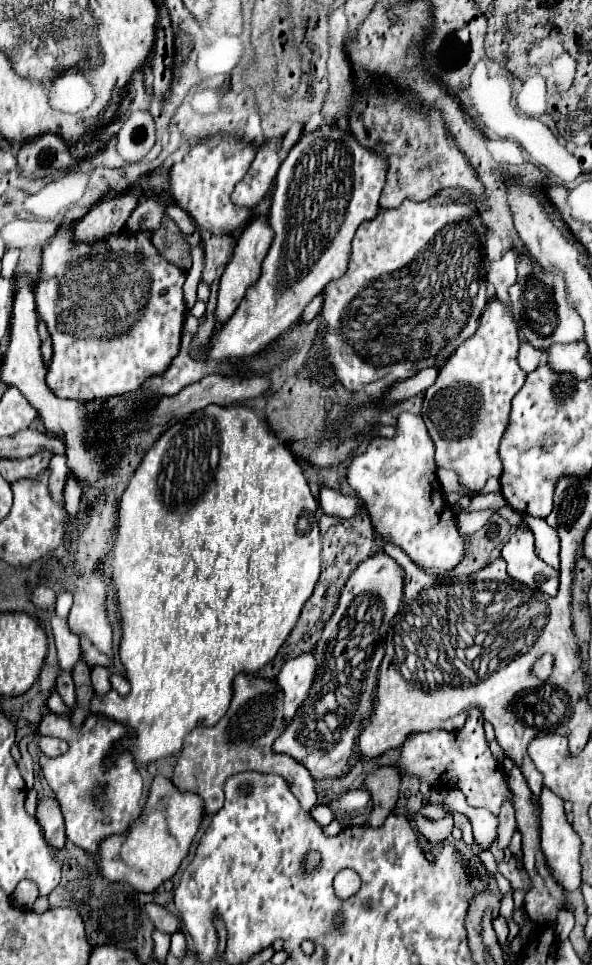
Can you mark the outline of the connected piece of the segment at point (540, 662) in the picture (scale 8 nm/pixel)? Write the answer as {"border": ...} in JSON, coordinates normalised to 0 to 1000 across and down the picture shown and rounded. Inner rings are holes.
{"border":[[[919,678],[905,684],[905,688],[899,690],[899,698],[912,705],[922,705],[929,698],[932,698],[932,692],[936,692],[936,680],[932,678]]]}

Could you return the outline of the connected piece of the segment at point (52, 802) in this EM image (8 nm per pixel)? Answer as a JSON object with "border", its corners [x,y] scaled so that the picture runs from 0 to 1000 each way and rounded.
{"border":[[[91,825],[81,827],[68,827],[64,829],[64,837],[61,837],[61,850],[71,856],[71,862],[78,866],[78,870],[91,877],[91,879],[106,879],[106,873],[101,865],[110,865],[108,851],[98,829]]]}

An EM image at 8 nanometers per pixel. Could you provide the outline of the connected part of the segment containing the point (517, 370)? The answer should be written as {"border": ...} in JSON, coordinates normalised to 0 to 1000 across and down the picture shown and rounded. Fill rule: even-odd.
{"border":[[[834,309],[828,311],[821,323],[811,327],[807,342],[774,359],[774,363],[743,381],[736,396],[716,406],[713,431],[726,448],[726,454],[736,460],[736,483],[770,487],[780,502],[801,510],[814,508],[824,495],[841,495],[848,491],[848,479],[841,475],[841,460],[858,439],[861,417],[872,410],[872,406],[882,402],[885,394],[889,394],[889,385],[875,379],[872,334],[858,325],[855,317]]]}

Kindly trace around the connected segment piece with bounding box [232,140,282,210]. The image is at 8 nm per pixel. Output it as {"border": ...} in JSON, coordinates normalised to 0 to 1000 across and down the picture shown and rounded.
{"border":[[[456,145],[436,153],[419,180],[399,191],[392,199],[399,213],[429,218],[446,207],[473,174],[473,149],[476,145]]]}

